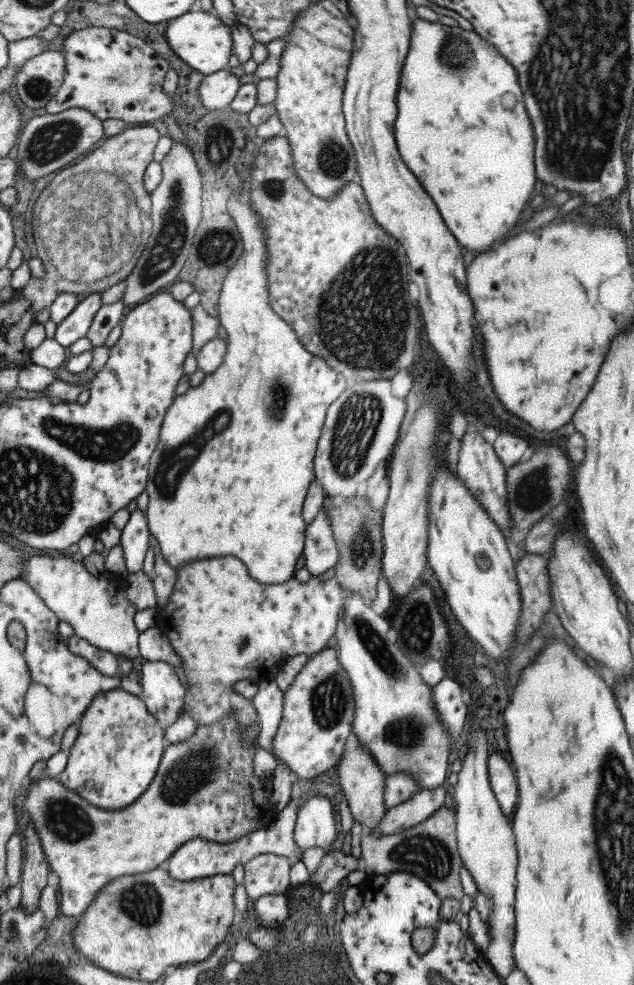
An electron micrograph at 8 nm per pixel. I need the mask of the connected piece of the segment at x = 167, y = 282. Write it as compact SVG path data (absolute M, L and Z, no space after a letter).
M177 140L177 142L173 143L170 152L161 161L161 166L163 172L162 181L158 188L150 193L150 217L154 224L152 233L150 238L148 238L146 248L137 261L136 267L132 269L132 272L124 280L125 289L123 298L120 300L124 306L136 307L143 304L148 298L167 289L174 282L188 258L195 233L200 224L202 211L202 174L200 173L200 169L198 169L197 160L194 158L193 149L189 147L189 144L185 140Z

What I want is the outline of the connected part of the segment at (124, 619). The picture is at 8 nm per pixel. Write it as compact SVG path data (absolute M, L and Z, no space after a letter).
M34 555L25 562L22 579L24 579L45 602L45 605L55 612L60 621L67 622L73 628L74 635L87 640L95 648L116 654L118 658L134 659L139 654L138 630L134 625L134 615L137 608L128 600L124 588L125 579L111 578L107 573L103 576L92 576L86 570L81 558L50 557L49 555Z

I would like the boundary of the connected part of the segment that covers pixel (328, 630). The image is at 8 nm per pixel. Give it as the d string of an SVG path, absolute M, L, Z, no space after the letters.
M224 556L224 558L209 558L209 559L198 559L192 563L184 563L181 567L178 567L176 570L176 582L174 583L174 588L170 598L167 602L162 604L162 614L172 614L165 615L164 620L166 620L166 624L171 628L171 631L162 632L166 638L168 638L168 642L172 645L174 652L180 656L182 659L182 667L184 667L183 672L186 675L186 679L188 679L188 685L190 685L190 691L185 693L185 705L184 709L186 709L186 713L194 719L194 723L196 725L212 725L220 719L224 719L226 715L230 715L232 711L238 715L238 725L242 727L241 740L243 740L243 744L251 744L257 740L257 736L259 735L260 724L258 722L258 714L256 714L254 710L254 705L250 702L250 699L245 699L243 696L234 693L232 687L238 682L243 681L248 678L264 678L264 674L266 674L266 678L268 680L274 680L275 677L279 674L280 668L282 668L282 664L288 659L292 658L292 656L297 656L297 654L316 654L324 651L327 647L328 640L334 636L337 624L337 620L345 607L345 602L347 598L351 595L350 591L346 591L342 588L337 580L333 577L328 580L320 581L318 576L312 576L308 582L300 582L295 576L289 578L286 582L282 584L262 584L257 580L254 580L249 575L248 569L246 565L240 562L241 559L234 558L234 556Z

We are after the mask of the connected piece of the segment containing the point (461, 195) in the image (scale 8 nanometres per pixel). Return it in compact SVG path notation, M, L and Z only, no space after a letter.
M418 17L412 25L409 45L410 48L401 68L396 99L395 141L397 149L407 168L414 174L414 177L418 178L420 185L436 204L443 221L459 245L473 250L475 255L488 252L500 240L505 237L510 238L518 230L518 227L515 226L520 222L520 214L528 208L531 198L537 194L538 177L536 177L535 166L534 131L531 120L528 118L519 80L516 78L516 69L508 64L509 61L498 52L493 44L490 44L477 32L468 31L459 26L447 26L439 21L431 22Z

